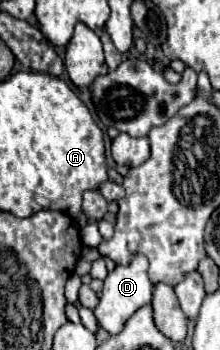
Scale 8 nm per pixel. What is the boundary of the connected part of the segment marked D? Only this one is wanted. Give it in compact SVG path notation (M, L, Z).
M135 254L127 266L117 264L115 270L109 272L109 276L105 278L105 286L101 290L101 300L99 300L99 306L95 308L95 316L101 328L105 328L109 334L117 334L121 326L125 326L127 318L131 318L141 306L151 302L153 282L147 276L147 268L149 268L147 258L143 254Z

